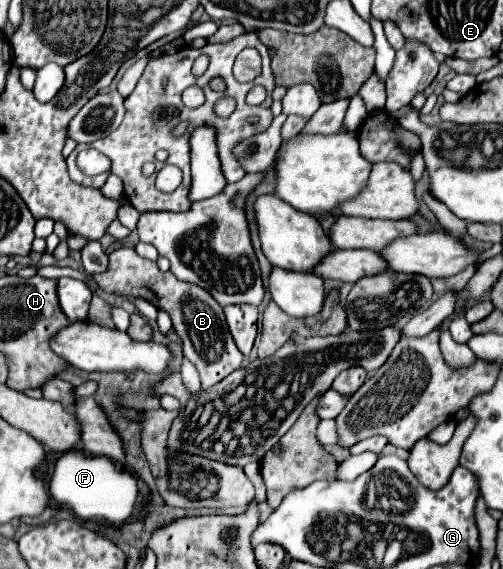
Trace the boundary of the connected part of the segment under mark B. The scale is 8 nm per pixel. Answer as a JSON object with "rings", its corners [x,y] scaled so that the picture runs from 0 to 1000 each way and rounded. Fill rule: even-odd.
{"rings":[[[237,434],[217,445],[217,476],[205,476],[201,483],[185,487],[209,515],[233,511],[245,518],[268,518],[292,525],[296,533],[316,543],[328,543],[340,554],[344,575],[364,599],[364,620],[392,645],[404,684],[423,680],[427,673],[447,666],[447,659],[459,659],[479,645],[483,624],[451,578],[443,540],[408,508],[384,497],[356,494],[340,476],[316,476],[312,462],[276,452],[264,434]]]}

